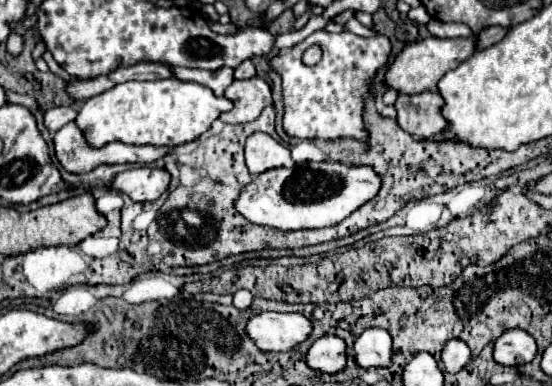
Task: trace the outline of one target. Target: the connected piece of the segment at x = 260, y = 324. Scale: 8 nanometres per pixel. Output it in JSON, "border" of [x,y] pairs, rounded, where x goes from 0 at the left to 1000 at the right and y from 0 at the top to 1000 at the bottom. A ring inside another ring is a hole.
{"border":[[[471,808],[449,824],[446,865],[475,912],[511,912],[543,891],[565,855],[565,839],[547,813]]]}

